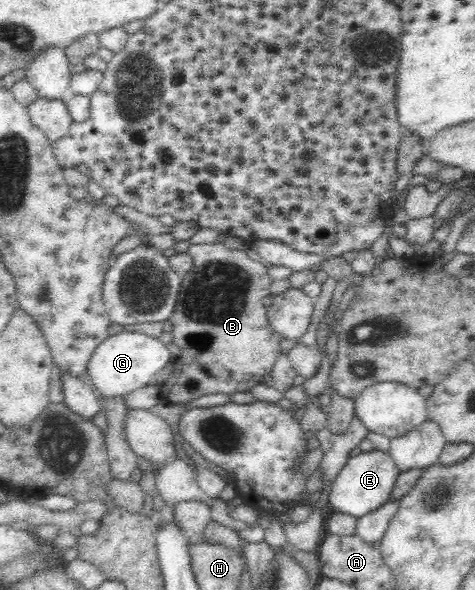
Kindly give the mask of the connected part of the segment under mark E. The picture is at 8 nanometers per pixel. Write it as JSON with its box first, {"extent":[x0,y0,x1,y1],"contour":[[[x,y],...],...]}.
{"extent":[328,449,400,520],"contour":[[[375,449],[369,453],[355,451],[343,470],[332,481],[331,492],[328,496],[330,508],[335,512],[349,514],[357,520],[389,501],[400,473],[398,466],[388,453]]]}

